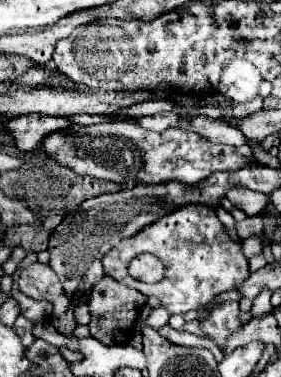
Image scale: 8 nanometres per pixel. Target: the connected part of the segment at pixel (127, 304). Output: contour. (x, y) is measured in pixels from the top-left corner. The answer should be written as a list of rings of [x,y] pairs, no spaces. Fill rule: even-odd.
[[[104,275],[100,279],[100,283],[94,285],[90,299],[88,299],[88,307],[90,307],[90,313],[92,313],[92,321],[90,321],[92,337],[102,341],[104,345],[118,345],[118,343],[128,341],[134,333],[136,317],[138,317],[144,303],[146,303],[146,297],[140,291],[130,289],[130,287],[118,283],[116,279]]]

